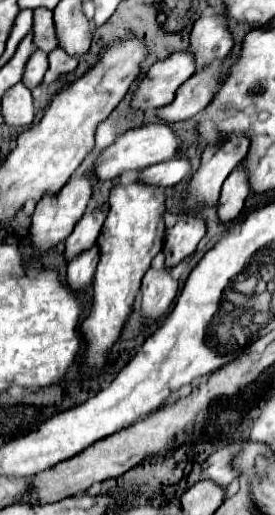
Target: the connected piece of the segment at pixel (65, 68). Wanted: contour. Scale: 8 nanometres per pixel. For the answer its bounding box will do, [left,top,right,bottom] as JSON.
[48,49,78,75]

